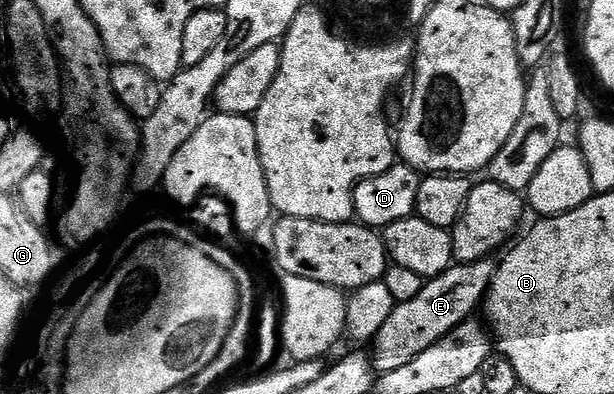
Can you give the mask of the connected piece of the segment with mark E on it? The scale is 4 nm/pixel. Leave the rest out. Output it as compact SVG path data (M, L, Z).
M491 258L480 262L453 264L445 272L441 272L441 276L426 279L417 296L398 303L395 311L387 315L385 321L381 323L373 339L373 345L375 345L373 361L376 371L385 374L401 368L404 364L413 364L413 359L421 356L421 352L425 352L425 348L433 348L433 344L437 344L442 338L449 336L449 332L453 332L453 328L457 328L472 317L476 313L475 309L478 306L480 309L484 305L487 290L491 287L491 281L495 275L495 267L496 263Z

